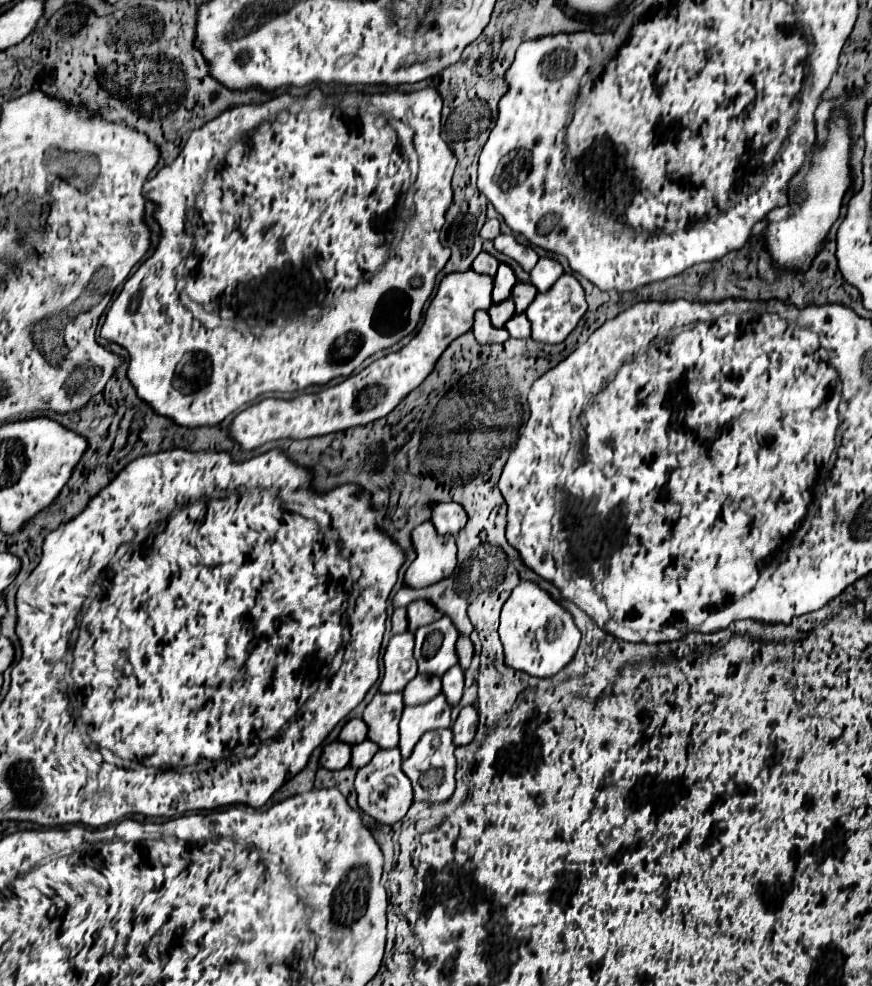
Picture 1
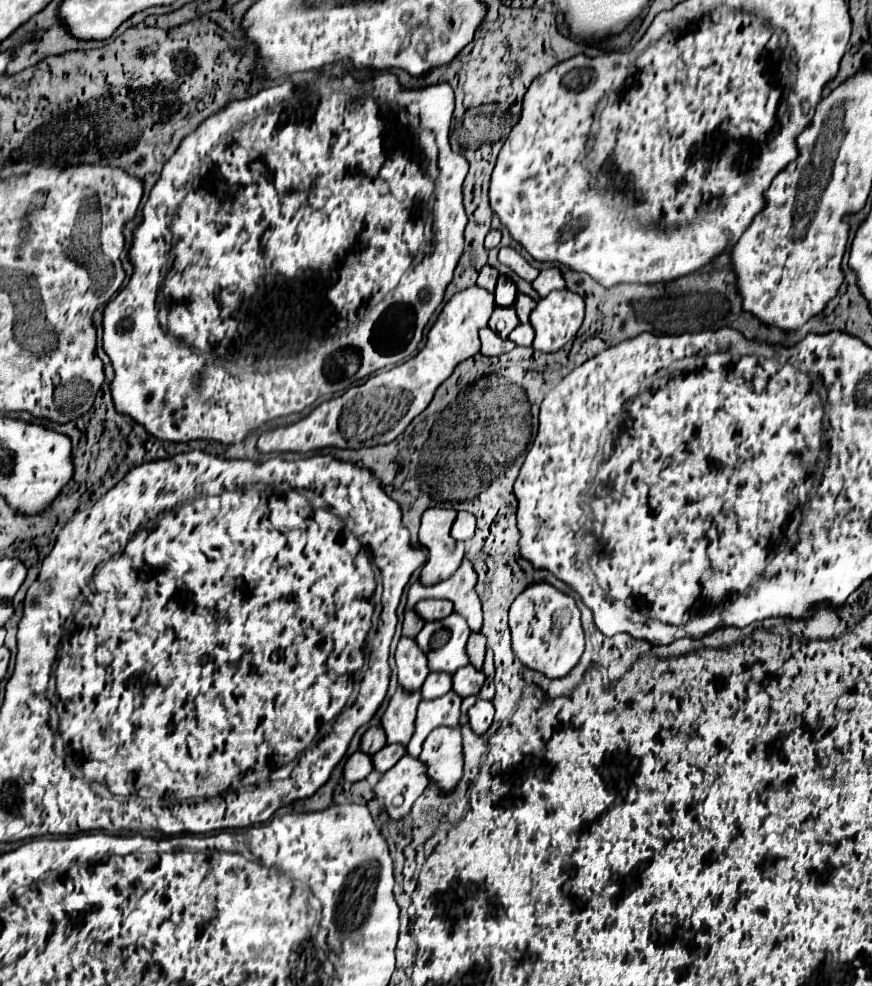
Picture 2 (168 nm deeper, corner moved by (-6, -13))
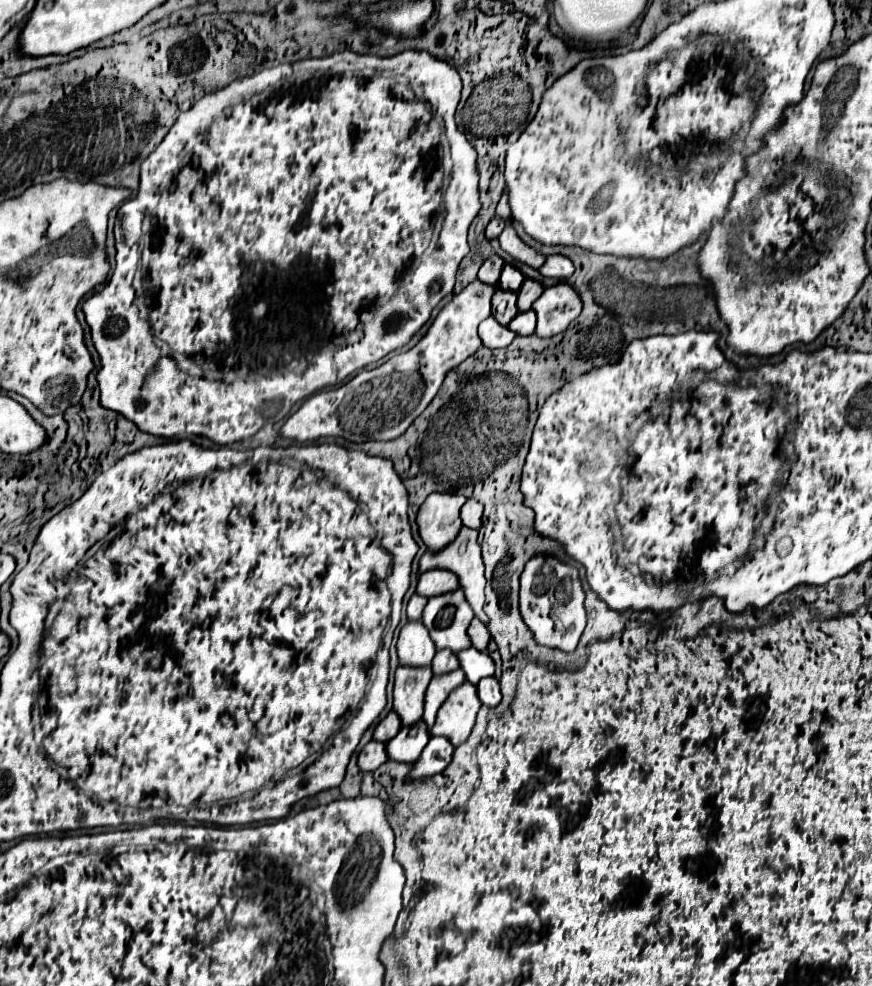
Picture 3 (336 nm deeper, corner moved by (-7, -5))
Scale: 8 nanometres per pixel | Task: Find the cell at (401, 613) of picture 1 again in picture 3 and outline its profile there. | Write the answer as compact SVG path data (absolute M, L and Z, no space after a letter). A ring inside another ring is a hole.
M415 593L415 595L409 599L409 603L407 603L407 617L409 617L409 621L421 619L421 613L423 613L425 605L427 605L427 599L425 599L423 595L417 595L417 593Z

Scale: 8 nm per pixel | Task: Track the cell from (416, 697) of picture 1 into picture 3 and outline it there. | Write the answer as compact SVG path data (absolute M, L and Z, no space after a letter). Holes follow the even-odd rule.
M441 649L441 651L437 651L431 667L433 667L433 673L449 673L459 667L459 659L449 649Z

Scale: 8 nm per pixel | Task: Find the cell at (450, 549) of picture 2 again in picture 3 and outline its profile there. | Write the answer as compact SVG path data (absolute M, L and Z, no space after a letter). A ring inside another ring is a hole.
M431 493L425 499L417 513L417 525L423 543L431 551L441 551L457 537L463 525L459 511L465 501L465 497L451 493Z

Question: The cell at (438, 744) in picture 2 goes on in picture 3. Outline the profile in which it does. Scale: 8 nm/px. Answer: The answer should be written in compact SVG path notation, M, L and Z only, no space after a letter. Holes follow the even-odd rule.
M465 681L459 689L453 689L451 697L447 697L447 701L439 707L431 735L443 735L457 747L469 737L479 707L481 701L477 697L477 687Z

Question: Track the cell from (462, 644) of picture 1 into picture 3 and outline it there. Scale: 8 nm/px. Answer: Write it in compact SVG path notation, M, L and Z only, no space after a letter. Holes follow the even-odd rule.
M475 617L469 625L469 637L473 641L473 647L479 649L479 651L485 651L487 649L487 643L489 643L489 633L487 633L487 627Z

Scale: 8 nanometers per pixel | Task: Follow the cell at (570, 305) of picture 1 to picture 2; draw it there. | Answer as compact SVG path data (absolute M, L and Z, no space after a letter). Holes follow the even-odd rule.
M568 289L550 293L546 299L538 301L538 307L530 315L530 323L536 331L532 347L540 353L556 353L578 333L582 321L584 321L584 299L578 293L572 293Z

